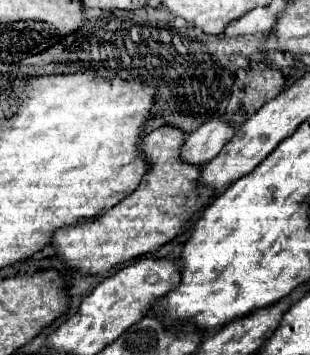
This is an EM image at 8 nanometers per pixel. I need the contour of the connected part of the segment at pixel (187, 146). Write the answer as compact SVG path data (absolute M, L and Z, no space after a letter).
M214 118L186 136L186 142L180 150L180 160L194 166L202 166L210 158L214 158L234 134L236 128L228 126L226 120Z

